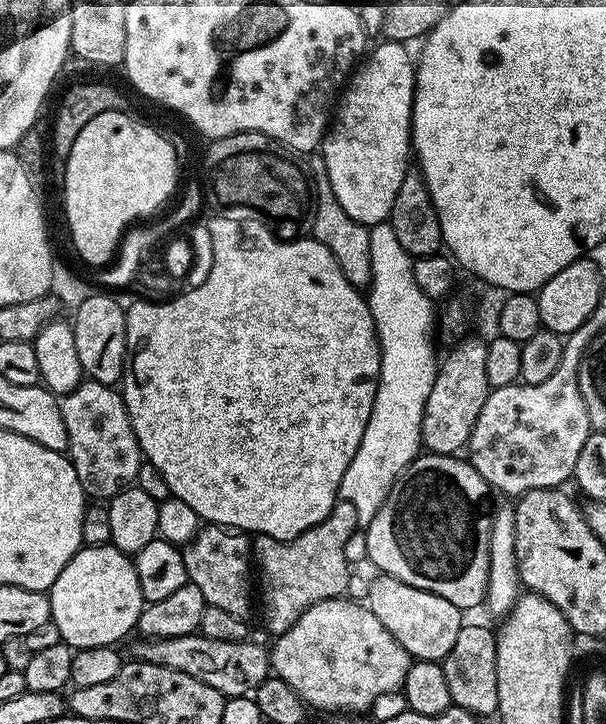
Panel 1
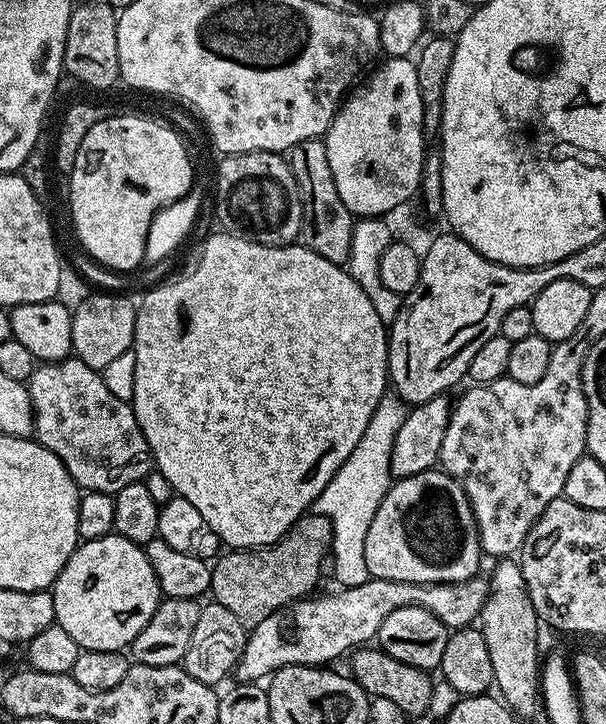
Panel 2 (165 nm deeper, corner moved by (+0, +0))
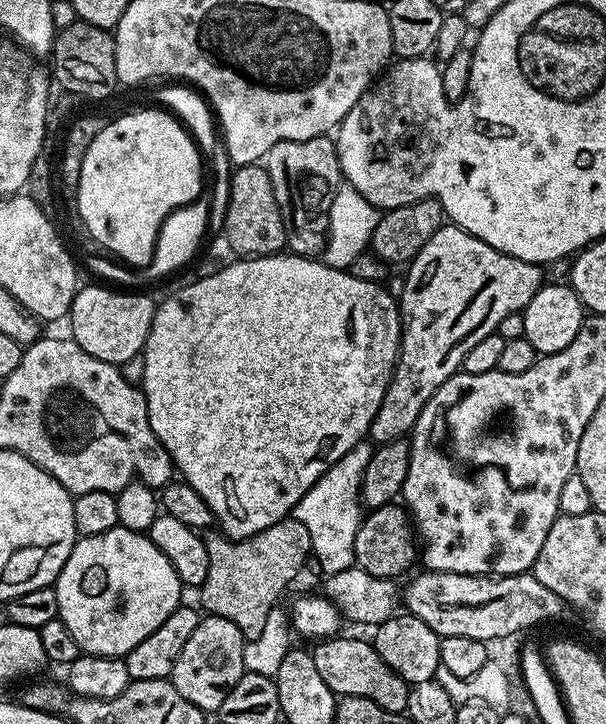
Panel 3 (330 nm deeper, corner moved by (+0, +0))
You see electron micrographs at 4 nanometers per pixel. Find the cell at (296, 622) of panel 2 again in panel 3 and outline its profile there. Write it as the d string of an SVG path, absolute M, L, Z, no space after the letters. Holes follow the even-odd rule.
M420 570L405 588L403 585L402 604L441 639L476 638L487 644L556 618L568 608L558 594L543 586L531 572L493 577Z

